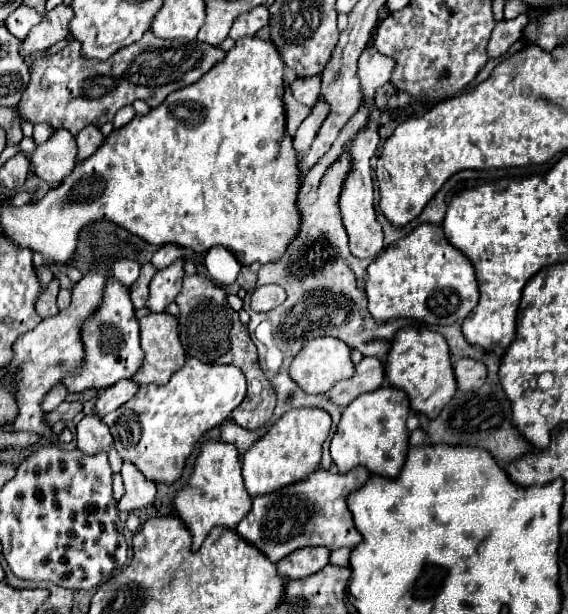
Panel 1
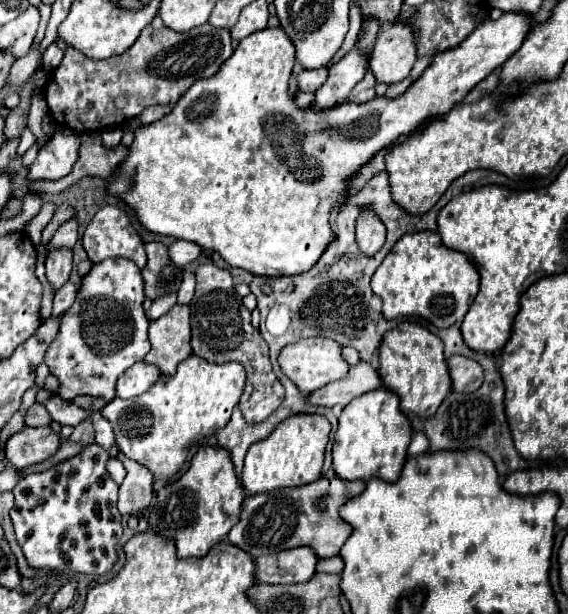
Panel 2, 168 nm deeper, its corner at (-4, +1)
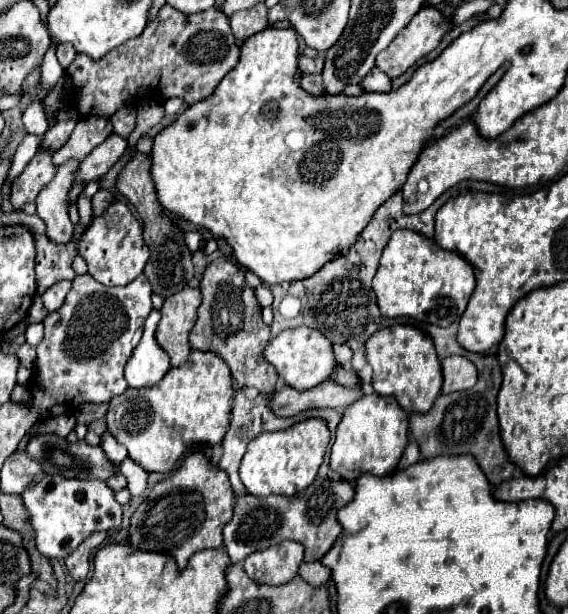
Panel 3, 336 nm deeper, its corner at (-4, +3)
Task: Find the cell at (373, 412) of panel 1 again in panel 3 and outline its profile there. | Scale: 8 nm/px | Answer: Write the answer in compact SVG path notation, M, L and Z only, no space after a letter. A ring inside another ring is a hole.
M372 392L358 398L346 408L342 422L338 424L336 430L336 442L332 444L330 468L350 482L354 482L360 474L366 472L374 476L386 476L388 472L396 470L406 444L408 444L406 412L398 406L396 398Z

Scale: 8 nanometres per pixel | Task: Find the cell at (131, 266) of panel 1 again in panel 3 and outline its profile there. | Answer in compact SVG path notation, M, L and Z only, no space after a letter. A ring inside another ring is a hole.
M118 200L112 202L100 216L90 220L88 228L84 230L82 238L78 240L76 250L86 260L88 274L106 286L130 284L134 278L142 274L146 260L150 256L150 250L142 238L140 222L134 218L130 208Z

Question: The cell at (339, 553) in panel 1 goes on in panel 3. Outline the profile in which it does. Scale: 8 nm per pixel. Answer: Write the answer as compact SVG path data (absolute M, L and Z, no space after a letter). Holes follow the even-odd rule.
M304 562L304 564L300 566L298 574L300 574L304 580L308 580L308 584L312 584L312 586L324 586L324 584L328 584L328 580L330 580L330 570L328 570L322 562L310 562L310 564Z

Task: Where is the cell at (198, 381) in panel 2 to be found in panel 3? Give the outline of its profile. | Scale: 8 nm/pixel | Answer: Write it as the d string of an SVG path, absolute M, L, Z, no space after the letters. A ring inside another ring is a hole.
M192 350L190 358L156 384L144 388L128 388L122 396L112 398L106 414L108 432L128 450L130 460L148 472L170 472L190 444L222 442L232 412L232 378L228 366L212 352Z

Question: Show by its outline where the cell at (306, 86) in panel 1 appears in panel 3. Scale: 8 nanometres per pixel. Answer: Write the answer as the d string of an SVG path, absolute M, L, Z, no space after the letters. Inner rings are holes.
M318 54L314 58L300 56L298 64L300 64L300 72L302 74L320 74L322 68L324 68L324 54Z

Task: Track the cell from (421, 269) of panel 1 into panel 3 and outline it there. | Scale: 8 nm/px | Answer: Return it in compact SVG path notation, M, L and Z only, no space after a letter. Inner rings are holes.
M408 230L392 234L392 240L388 242L388 248L384 248L378 272L374 276L374 292L382 316L408 316L436 326L448 326L460 320L474 286L474 270L460 254L448 252L434 240Z

